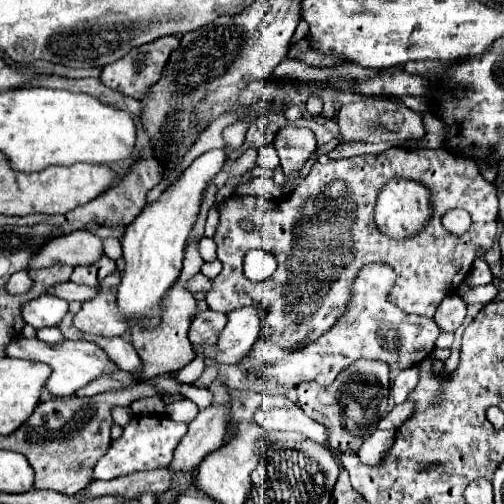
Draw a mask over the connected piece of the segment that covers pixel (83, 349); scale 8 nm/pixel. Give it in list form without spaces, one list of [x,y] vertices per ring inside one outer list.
[[[20,336],[20,338],[12,340],[12,344],[8,344],[6,356],[46,362],[52,368],[52,374],[44,386],[50,390],[52,396],[72,396],[78,388],[86,386],[90,380],[94,380],[102,374],[112,374],[118,370],[108,360],[108,356],[102,348],[98,348],[94,342],[86,342],[86,340],[62,340],[60,344],[46,344],[46,342],[40,342],[38,338]]]

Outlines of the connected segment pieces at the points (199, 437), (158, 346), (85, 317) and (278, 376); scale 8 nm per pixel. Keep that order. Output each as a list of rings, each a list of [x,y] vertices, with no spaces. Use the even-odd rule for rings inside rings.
[[[210,406],[202,410],[190,424],[184,440],[176,446],[170,462],[172,472],[192,474],[192,486],[196,486],[196,472],[206,454],[218,450],[226,438],[226,410],[224,406]]]
[[[188,244],[186,254],[184,254],[182,274],[180,274],[178,282],[168,290],[168,300],[164,300],[164,316],[160,316],[160,324],[152,332],[140,332],[140,328],[130,328],[128,342],[134,346],[134,350],[138,352],[140,360],[142,360],[142,372],[132,374],[136,382],[150,380],[150,376],[158,376],[164,372],[174,374],[174,372],[182,370],[188,362],[192,362],[194,352],[192,352],[192,344],[188,340],[188,326],[190,326],[190,314],[196,310],[196,300],[192,298],[192,292],[188,292],[184,288],[184,284],[188,278],[192,278],[194,274],[200,272],[202,264],[204,264],[204,260],[200,258],[198,244]]]
[[[114,274],[106,276],[104,282],[100,282],[100,290],[92,300],[82,302],[82,308],[78,314],[74,314],[72,324],[88,334],[106,336],[106,338],[118,338],[124,336],[128,330],[128,324],[124,320],[116,320],[116,288],[118,278]]]
[[[368,264],[360,270],[352,284],[352,304],[332,330],[324,332],[322,338],[316,342],[310,342],[308,346],[302,346],[296,354],[286,356],[280,364],[264,368],[264,376],[254,378],[260,382],[276,380],[278,386],[264,388],[264,394],[280,394],[292,386],[298,386],[306,380],[316,380],[320,386],[330,386],[336,376],[346,370],[354,360],[358,358],[372,358],[372,360],[384,360],[392,370],[404,370],[408,366],[420,364],[424,358],[430,356],[434,350],[434,342],[440,336],[440,328],[432,318],[406,314],[404,310],[392,306],[386,302],[396,274],[386,264]]]

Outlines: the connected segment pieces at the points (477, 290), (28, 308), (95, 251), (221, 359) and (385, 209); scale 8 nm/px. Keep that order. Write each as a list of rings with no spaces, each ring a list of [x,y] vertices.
[[[484,284],[484,286],[474,286],[462,298],[464,298],[466,304],[488,304],[496,296],[498,296],[498,288],[494,284]]]
[[[44,294],[22,306],[22,320],[40,330],[46,326],[58,326],[66,312],[68,312],[66,300]]]
[[[76,230],[68,236],[48,240],[30,260],[32,268],[48,268],[52,264],[94,264],[102,256],[102,240],[88,230]]]
[[[246,306],[228,312],[228,322],[220,332],[216,342],[214,362],[218,364],[238,364],[248,350],[252,350],[258,334],[260,334],[260,308]]]
[[[392,178],[378,194],[376,208],[374,208],[374,222],[382,230],[384,236],[392,240],[410,240],[414,238],[432,218],[432,204],[430,204],[432,190],[416,180]]]

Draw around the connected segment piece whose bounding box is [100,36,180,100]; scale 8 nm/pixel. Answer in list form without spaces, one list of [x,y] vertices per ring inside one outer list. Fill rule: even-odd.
[[[164,36],[164,38],[158,38],[150,44],[144,44],[140,48],[132,48],[124,58],[120,58],[114,64],[108,64],[106,68],[102,68],[100,80],[104,80],[104,84],[112,90],[140,100],[140,96],[144,96],[144,92],[148,92],[148,88],[156,80],[160,80],[160,72],[164,70],[164,64],[168,62],[168,56],[178,48],[178,44],[180,44],[180,40],[176,36]]]

